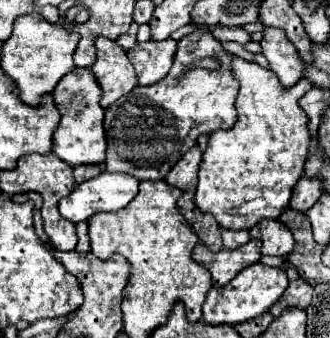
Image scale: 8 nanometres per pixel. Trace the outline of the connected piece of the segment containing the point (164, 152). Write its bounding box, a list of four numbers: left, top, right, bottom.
[104,30,238,180]

